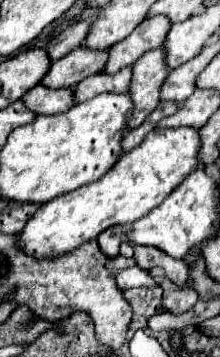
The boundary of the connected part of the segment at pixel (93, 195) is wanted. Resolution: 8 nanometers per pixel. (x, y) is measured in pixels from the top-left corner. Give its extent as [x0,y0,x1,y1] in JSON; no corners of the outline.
[18,126,204,258]

